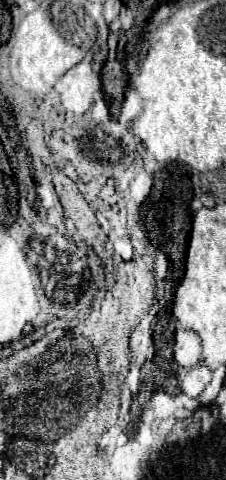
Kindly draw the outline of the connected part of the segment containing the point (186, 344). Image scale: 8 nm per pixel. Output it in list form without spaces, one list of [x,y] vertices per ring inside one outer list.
[[[176,330],[176,342],[174,342],[174,360],[184,366],[196,366],[200,362],[202,348],[200,338],[192,330]]]

